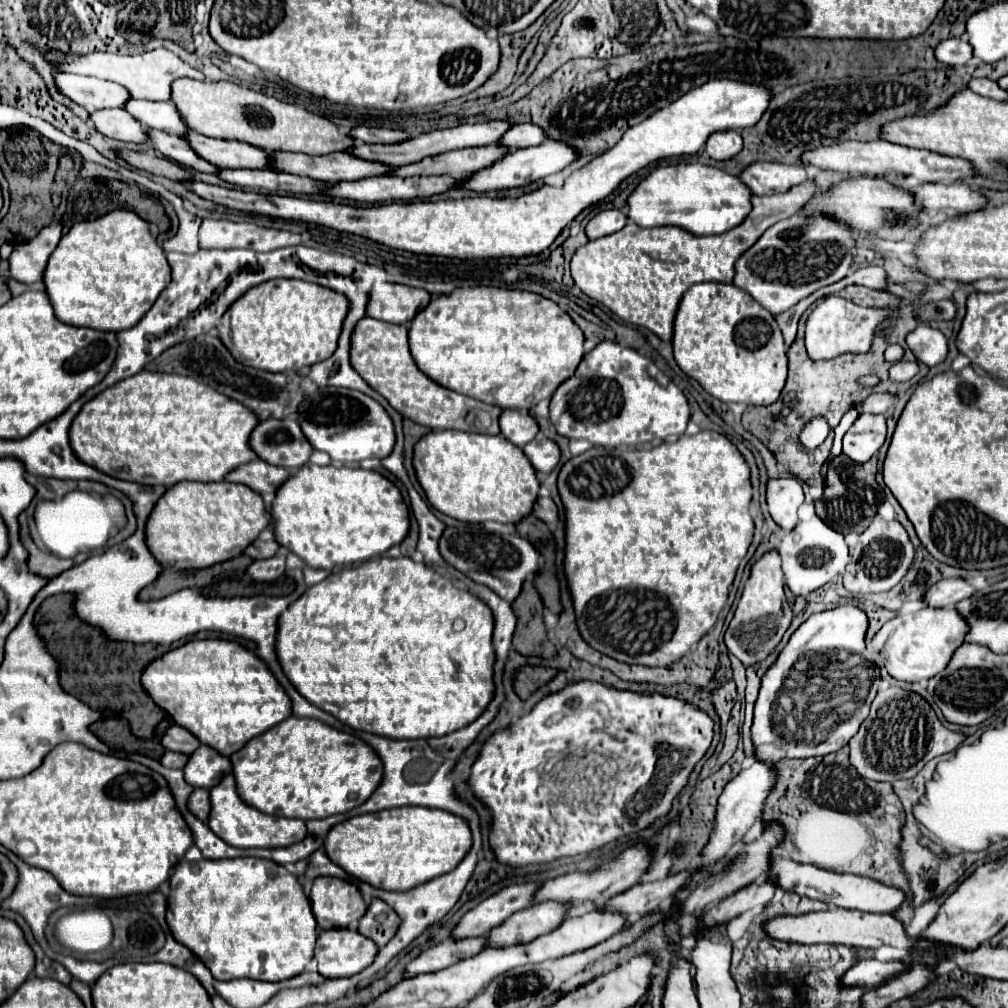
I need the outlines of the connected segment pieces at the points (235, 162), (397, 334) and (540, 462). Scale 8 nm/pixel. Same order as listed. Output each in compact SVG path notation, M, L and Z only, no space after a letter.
M192 130L184 134L184 140L200 158L218 168L268 168L268 154L246 142L208 138Z
M366 316L364 320L360 320L354 326L352 338L350 338L350 362L352 368L372 386L372 390L376 390L378 394L382 394L390 406L394 406L402 416L430 428L430 430L446 430L446 428L454 428L454 430L464 430L464 432L478 432L478 434L500 434L498 428L498 416L500 416L500 408L492 406L492 404L484 404L480 400L472 400L464 394L458 394L454 390L448 390L436 382L432 382L428 376L424 376L412 356L410 356L410 348L408 348L408 326L406 324L388 324L388 322L380 322L374 320L370 316Z
M536 436L522 450L538 474L550 474L560 460L558 444L544 436Z

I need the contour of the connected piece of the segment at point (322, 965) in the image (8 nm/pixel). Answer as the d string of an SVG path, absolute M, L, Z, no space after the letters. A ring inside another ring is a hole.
M320 930L314 960L324 978L344 978L362 972L374 962L376 944L356 930Z

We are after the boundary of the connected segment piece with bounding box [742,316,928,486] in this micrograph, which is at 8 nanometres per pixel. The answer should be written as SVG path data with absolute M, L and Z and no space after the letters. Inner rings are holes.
M802 316L800 324L798 324L798 336L796 336L794 344L788 348L788 380L786 380L786 386L784 386L778 402L772 406L766 406L766 408L748 406L742 414L742 426L750 434L754 434L758 440L762 440L764 446L776 456L778 464L782 464L794 478L800 478L808 486L822 486L820 468L826 462L826 458L830 456L834 428L838 426L842 416L852 406L866 400L866 396L870 392L892 392L892 394L906 392L910 386L918 384L928 374L928 368L924 364L920 364L920 372L916 374L916 378L912 378L908 382L892 382L888 378L890 362L884 360L884 348L872 348L866 354L842 354L834 360L814 362L808 358L806 346L804 346L804 320L806 320L806 316ZM866 374L878 376L880 384L874 388L860 386L858 378L866 376ZM816 416L822 416L828 420L830 434L820 446L806 450L806 446L800 444L798 436L800 436L802 428Z

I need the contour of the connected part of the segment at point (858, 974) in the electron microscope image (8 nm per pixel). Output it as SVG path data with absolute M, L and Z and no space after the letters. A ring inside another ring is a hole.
M862 960L856 962L844 976L842 976L842 986L861 986L866 989L874 988L884 984L888 976L898 974L904 970L900 962L878 962L878 960Z

